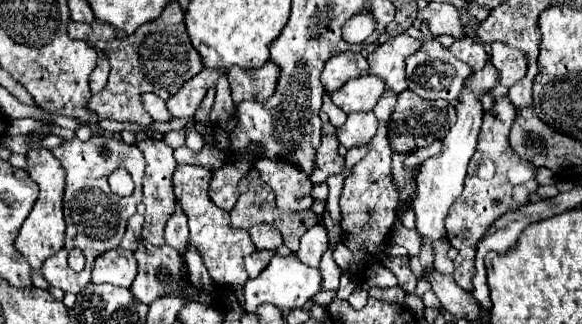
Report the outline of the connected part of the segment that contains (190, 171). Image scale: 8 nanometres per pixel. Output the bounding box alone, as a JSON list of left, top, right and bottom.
[172,164,255,286]

